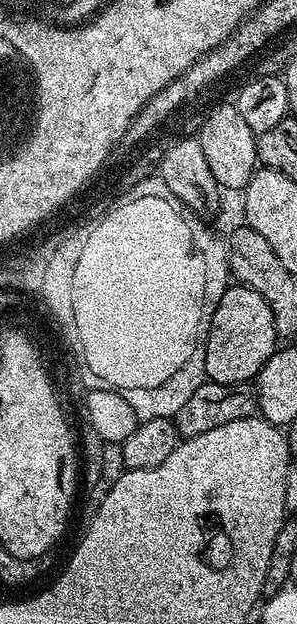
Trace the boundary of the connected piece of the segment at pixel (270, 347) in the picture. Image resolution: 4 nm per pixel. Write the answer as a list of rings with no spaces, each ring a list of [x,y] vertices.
[[[237,284],[227,285],[224,296],[220,296],[220,304],[212,312],[210,321],[210,331],[206,334],[206,355],[204,364],[206,365],[206,378],[216,384],[225,386],[242,386],[257,378],[260,368],[274,355],[280,339],[274,321],[272,320],[272,310],[268,308],[268,302],[260,292],[252,292],[252,288]]]

